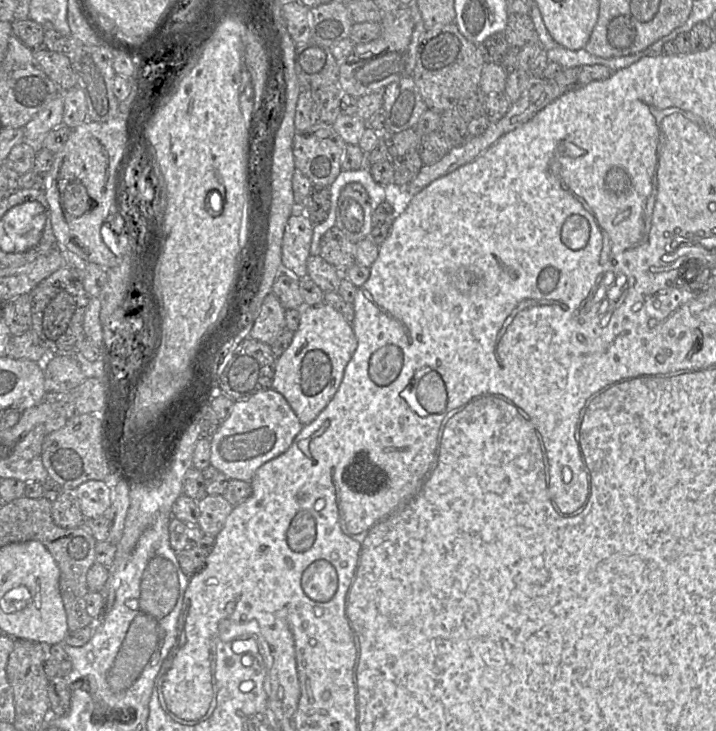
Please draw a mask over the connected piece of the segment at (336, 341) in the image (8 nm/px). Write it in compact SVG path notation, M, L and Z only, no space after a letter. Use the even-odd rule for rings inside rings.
M322 303L318 306L304 306L301 309L298 329L294 332L288 348L276 359L272 389L285 398L302 425L312 422L332 400L356 347L357 339L352 324L333 307Z

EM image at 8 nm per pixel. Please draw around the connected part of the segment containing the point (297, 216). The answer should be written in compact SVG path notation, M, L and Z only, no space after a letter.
M294 211L282 239L282 265L298 278L306 277L314 225L304 211Z

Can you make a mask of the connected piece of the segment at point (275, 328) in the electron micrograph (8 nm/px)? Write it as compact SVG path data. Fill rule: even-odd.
M269 293L261 305L249 336L268 345L272 344L286 328L285 311L276 295Z

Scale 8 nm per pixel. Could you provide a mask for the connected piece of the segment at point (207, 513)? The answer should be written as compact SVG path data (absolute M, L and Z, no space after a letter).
M206 495L197 503L200 513L199 528L204 534L216 536L223 528L234 506L222 495Z

